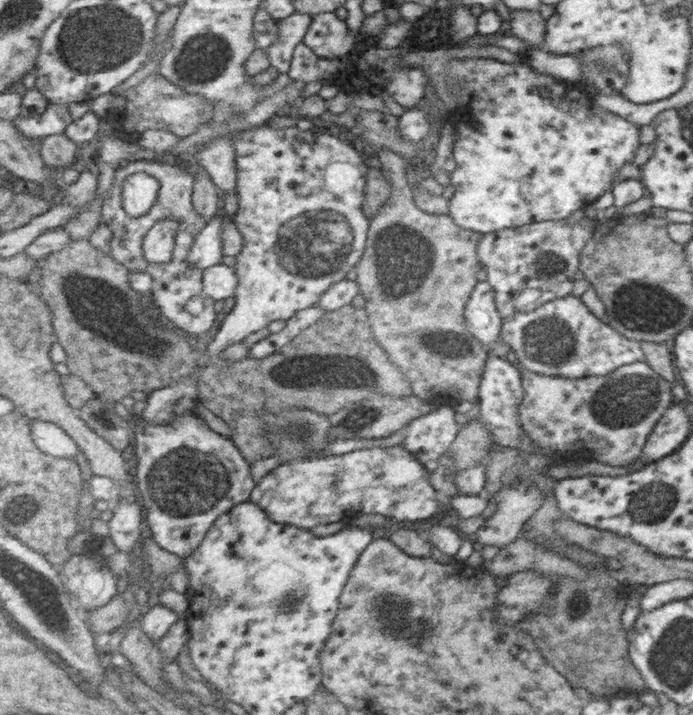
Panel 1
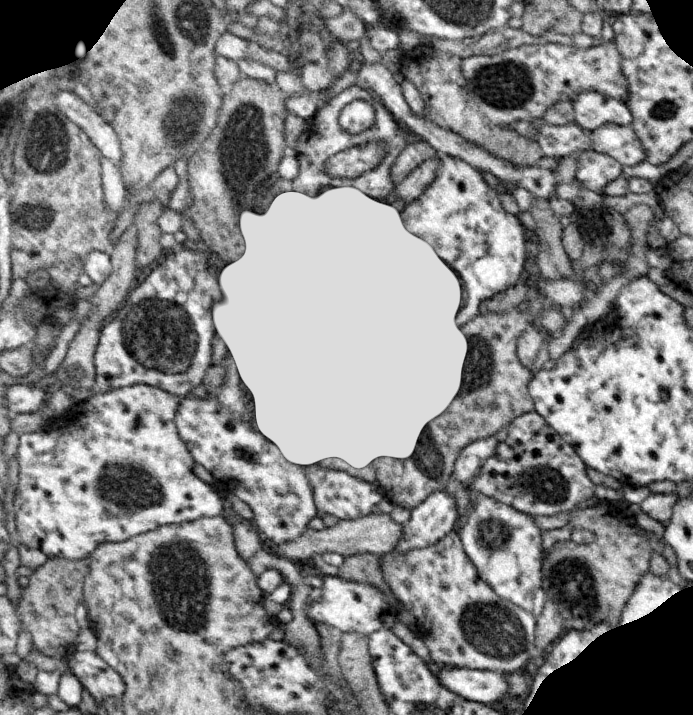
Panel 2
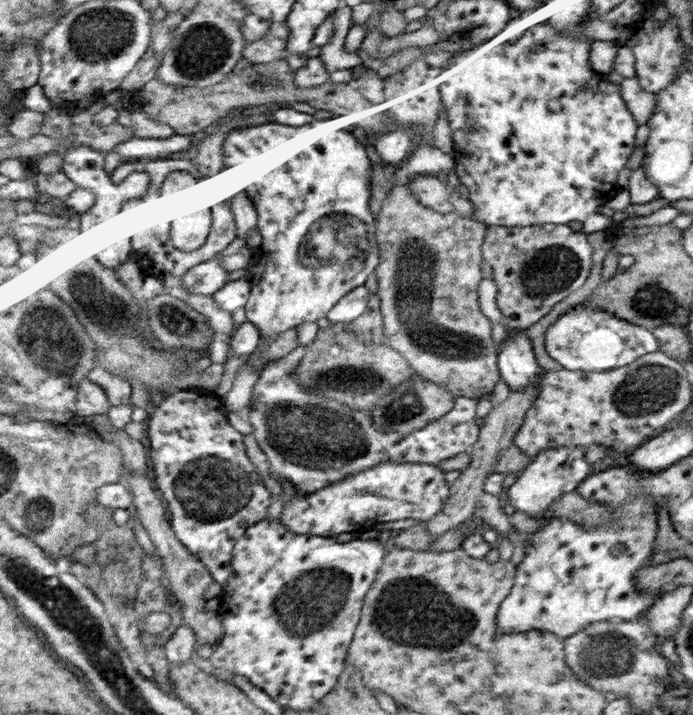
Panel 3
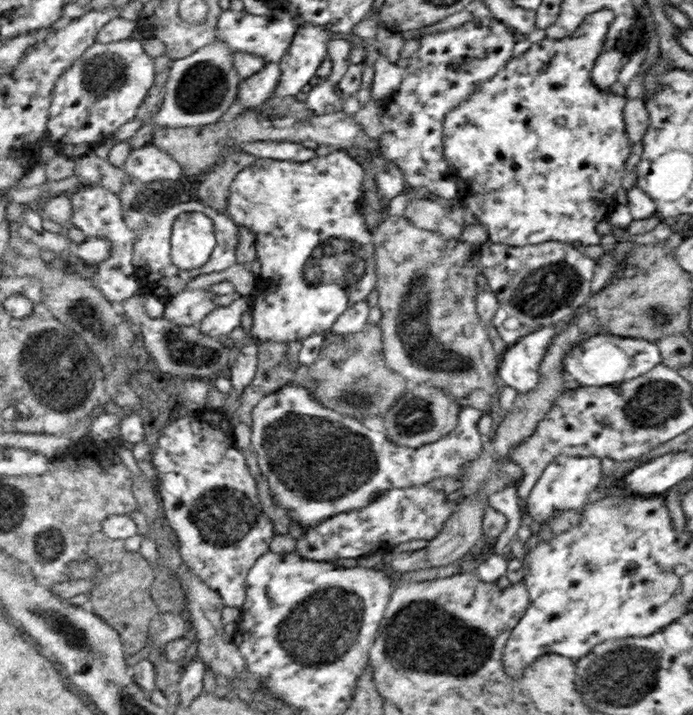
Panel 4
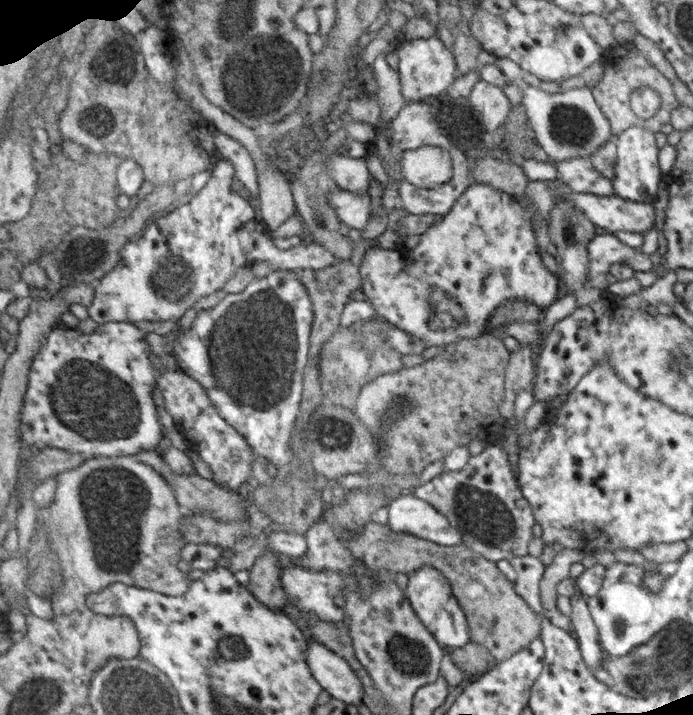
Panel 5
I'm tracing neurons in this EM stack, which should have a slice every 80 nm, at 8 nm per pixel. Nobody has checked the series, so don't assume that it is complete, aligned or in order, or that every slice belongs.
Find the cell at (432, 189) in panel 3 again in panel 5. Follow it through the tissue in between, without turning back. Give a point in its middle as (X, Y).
(519, 376)

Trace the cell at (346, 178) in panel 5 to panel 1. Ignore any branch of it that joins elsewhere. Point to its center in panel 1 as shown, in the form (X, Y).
(209, 250)

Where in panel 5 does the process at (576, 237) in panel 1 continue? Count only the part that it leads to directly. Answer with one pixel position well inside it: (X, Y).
(492, 516)

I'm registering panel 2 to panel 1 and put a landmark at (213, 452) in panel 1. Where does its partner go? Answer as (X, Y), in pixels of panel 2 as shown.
(201, 338)

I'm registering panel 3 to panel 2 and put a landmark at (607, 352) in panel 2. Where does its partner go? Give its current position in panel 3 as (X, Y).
(487, 132)

